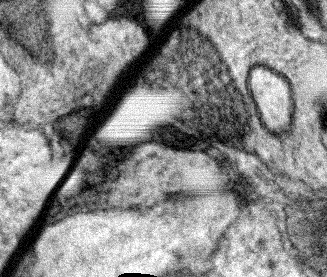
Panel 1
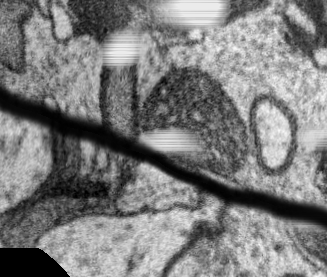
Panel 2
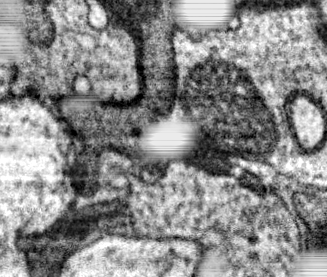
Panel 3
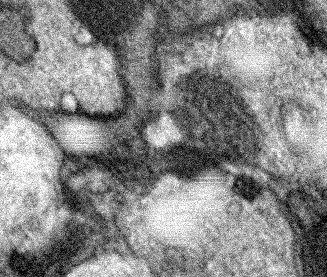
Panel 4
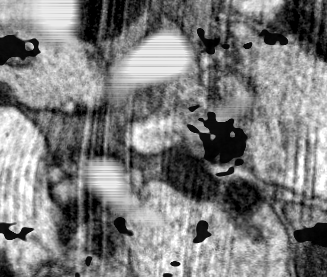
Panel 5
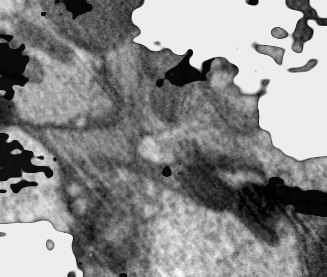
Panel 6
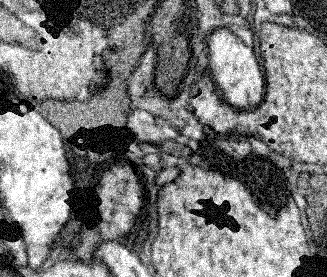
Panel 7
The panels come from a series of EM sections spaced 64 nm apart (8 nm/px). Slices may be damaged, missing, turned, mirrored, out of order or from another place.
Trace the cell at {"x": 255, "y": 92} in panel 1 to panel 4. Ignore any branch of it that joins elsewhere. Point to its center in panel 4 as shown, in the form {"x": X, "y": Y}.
{"x": 296, "y": 125}

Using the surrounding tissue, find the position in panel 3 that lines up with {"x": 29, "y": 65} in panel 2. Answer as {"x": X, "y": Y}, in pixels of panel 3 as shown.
{"x": 61, "y": 47}

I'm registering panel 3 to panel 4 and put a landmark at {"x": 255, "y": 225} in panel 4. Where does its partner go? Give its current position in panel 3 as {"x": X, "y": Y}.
{"x": 261, "y": 218}

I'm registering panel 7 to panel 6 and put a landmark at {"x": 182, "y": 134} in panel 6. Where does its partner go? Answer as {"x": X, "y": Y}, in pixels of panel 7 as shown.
{"x": 183, "y": 112}

